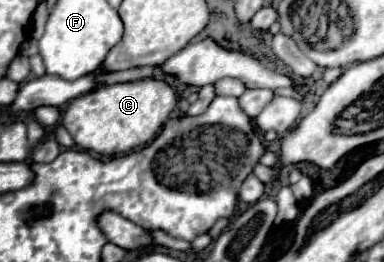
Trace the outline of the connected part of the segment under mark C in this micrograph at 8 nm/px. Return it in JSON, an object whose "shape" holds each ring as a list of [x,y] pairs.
{"shape":[[[153,78],[99,86],[95,92],[83,94],[69,102],[67,110],[63,112],[61,124],[67,128],[81,150],[93,150],[113,158],[151,144],[151,140],[155,140],[159,130],[169,120],[175,104],[175,90],[165,82]]]}

